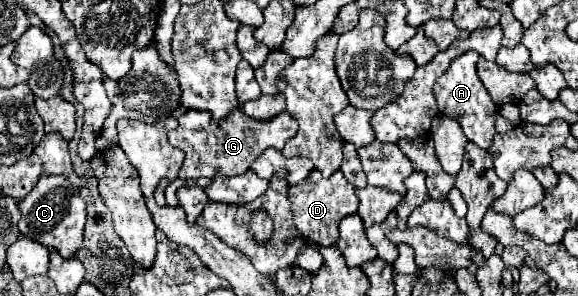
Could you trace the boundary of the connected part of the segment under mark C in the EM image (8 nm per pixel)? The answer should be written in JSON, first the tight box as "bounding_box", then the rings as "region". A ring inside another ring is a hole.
{"bounding_box":[19,174,85,258],"region":[[[41,174],[37,186],[19,202],[21,222],[19,230],[25,238],[41,242],[49,250],[57,250],[61,258],[73,258],[83,244],[83,226],[85,226],[85,202],[79,198],[79,192],[63,176]]]}

